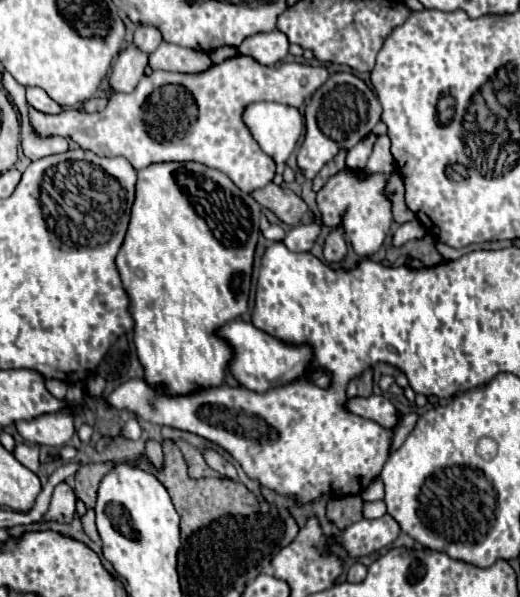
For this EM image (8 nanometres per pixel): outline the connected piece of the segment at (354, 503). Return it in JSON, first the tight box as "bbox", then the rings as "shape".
{"bbox":[329,495,363,529],"shape":[[[359,495],[355,497],[345,497],[345,499],[329,499],[329,521],[335,523],[337,529],[347,529],[355,521],[359,521],[363,499]]]}

